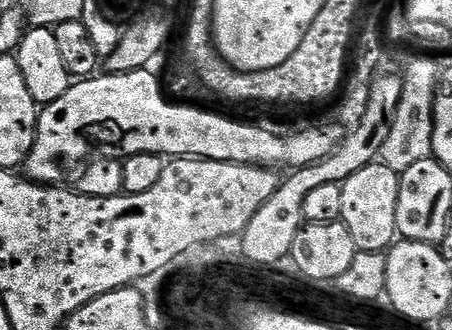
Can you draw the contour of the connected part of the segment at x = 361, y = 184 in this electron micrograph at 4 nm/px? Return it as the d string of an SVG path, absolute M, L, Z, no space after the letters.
M375 162L364 166L364 170L356 170L352 178L344 181L342 193L344 194L344 210L341 221L348 226L348 231L352 234L352 242L356 242L359 252L386 252L395 243L398 236L396 226L396 198L400 198L399 173L393 172L388 165L383 162Z

